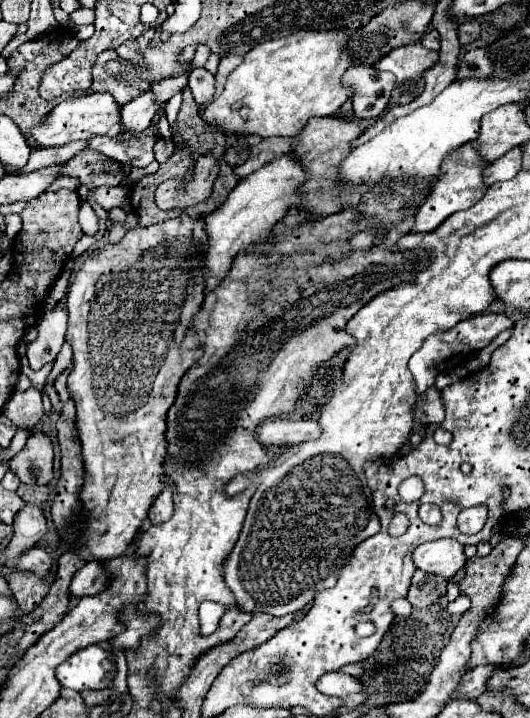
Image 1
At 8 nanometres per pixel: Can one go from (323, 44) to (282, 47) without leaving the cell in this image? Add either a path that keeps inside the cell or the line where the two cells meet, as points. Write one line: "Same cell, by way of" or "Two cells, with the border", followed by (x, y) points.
Same cell, by way of (302, 49)

